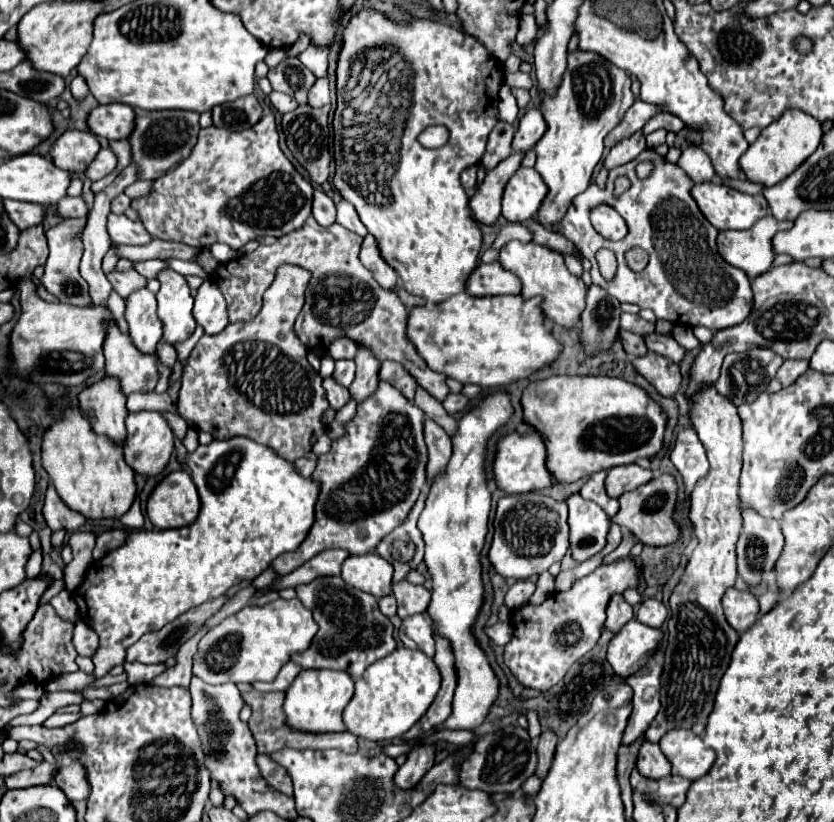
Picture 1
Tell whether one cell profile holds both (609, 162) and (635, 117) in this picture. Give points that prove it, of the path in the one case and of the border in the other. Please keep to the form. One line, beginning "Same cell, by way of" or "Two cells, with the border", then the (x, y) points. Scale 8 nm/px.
Two cells, with the border (610, 149), (613, 149), (620, 141), (622, 141), (622, 139), (634, 136), (634, 133), (643, 130)

